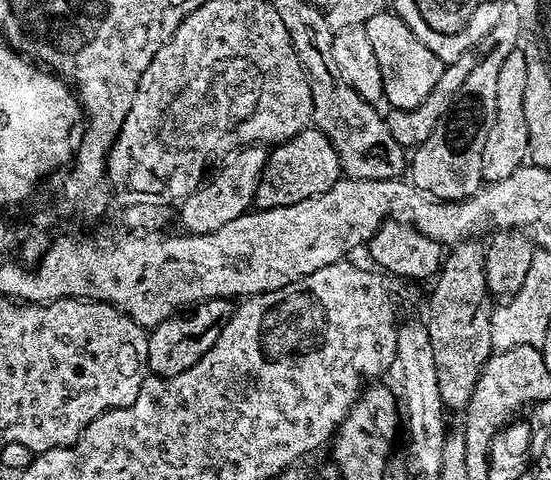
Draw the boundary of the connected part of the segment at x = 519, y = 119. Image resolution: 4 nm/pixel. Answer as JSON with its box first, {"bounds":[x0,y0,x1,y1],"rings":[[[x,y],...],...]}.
{"bounds":[483,50,529,184],"rings":[[[524,50],[512,51],[503,61],[499,69],[499,78],[495,84],[495,121],[491,125],[491,133],[487,133],[487,142],[483,144],[483,180],[486,184],[503,181],[503,177],[511,177],[526,162],[529,154],[527,145],[527,117],[523,114],[523,93],[527,90],[527,57]]]}

